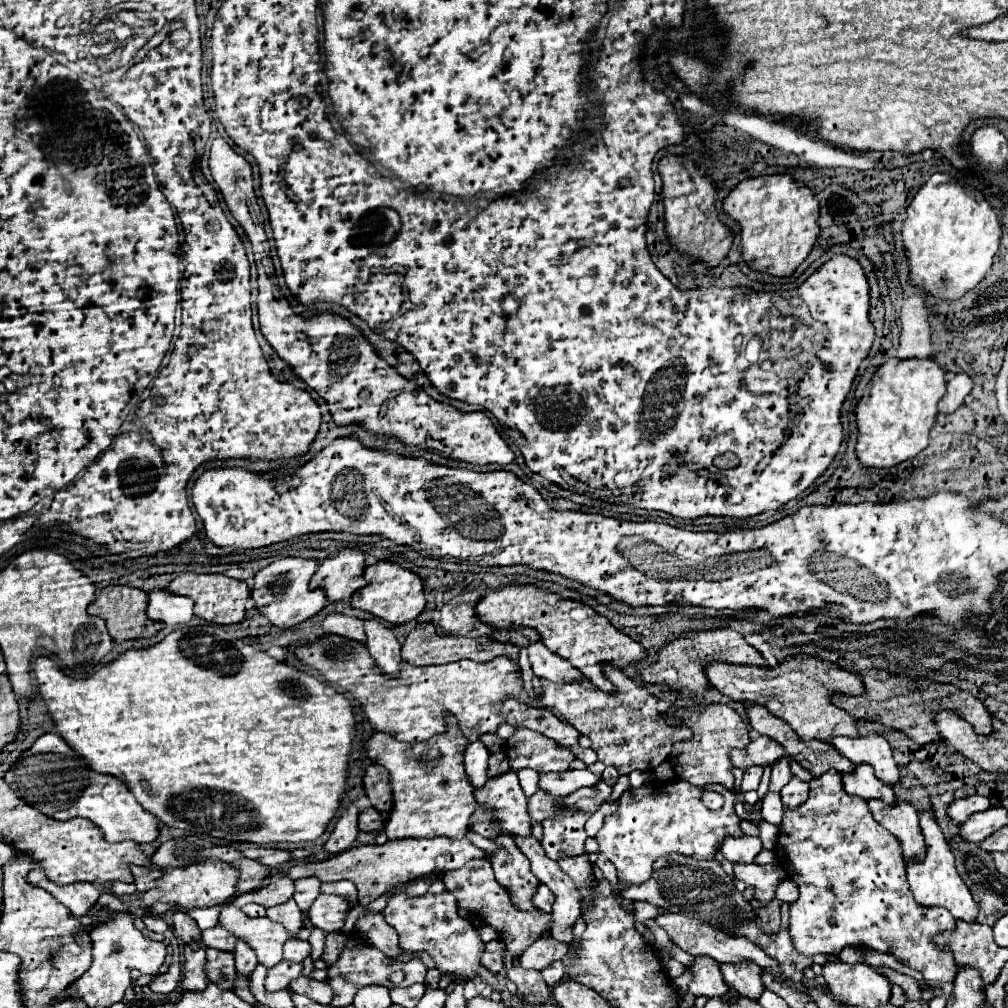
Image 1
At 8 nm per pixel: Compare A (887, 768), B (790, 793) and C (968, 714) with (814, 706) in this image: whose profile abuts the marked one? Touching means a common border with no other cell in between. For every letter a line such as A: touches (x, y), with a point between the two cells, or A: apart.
A: touches (844, 736)
B: apart
C: touches (848, 694)

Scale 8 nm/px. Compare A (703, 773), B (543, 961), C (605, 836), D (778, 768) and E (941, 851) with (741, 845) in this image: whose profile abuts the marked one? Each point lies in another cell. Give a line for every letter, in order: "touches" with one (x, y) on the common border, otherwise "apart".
A: apart
B: apart
C: touches (728, 836)
D: apart
E: apart

